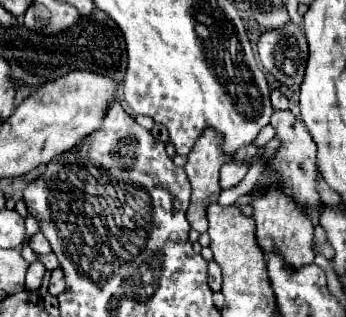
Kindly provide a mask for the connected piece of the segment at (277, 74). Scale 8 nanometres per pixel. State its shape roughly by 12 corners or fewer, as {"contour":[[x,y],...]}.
{"contour":[[302,25],[264,31],[258,53],[278,83],[298,87],[308,45]]}

